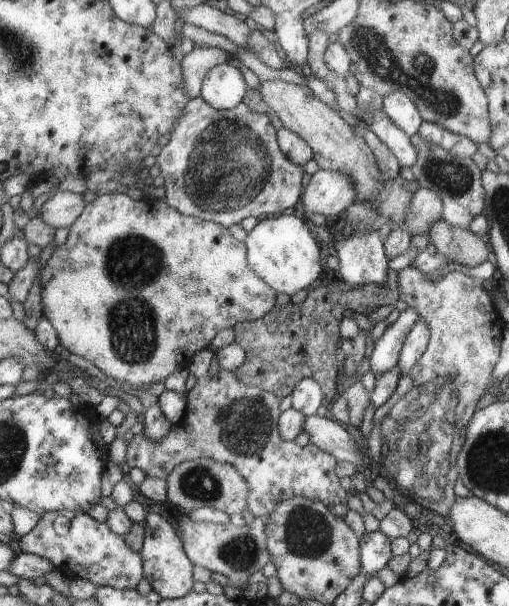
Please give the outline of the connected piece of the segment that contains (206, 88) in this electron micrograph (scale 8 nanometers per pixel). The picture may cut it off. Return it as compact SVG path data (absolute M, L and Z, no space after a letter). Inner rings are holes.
M224 62L204 75L202 98L217 110L229 110L243 102L249 87L236 63Z

